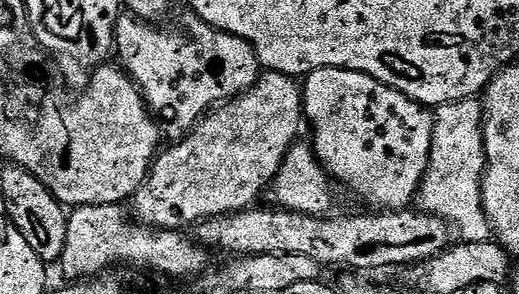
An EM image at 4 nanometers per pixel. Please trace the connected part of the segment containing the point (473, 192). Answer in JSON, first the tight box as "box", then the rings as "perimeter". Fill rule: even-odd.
{"box":[417,100,493,241],"perimeter":[[[478,100],[451,101],[438,106],[433,113],[433,143],[427,164],[427,174],[419,184],[417,198],[422,212],[445,219],[463,241],[489,241],[493,234],[483,210],[483,172],[485,147],[483,146],[483,106]]]}

